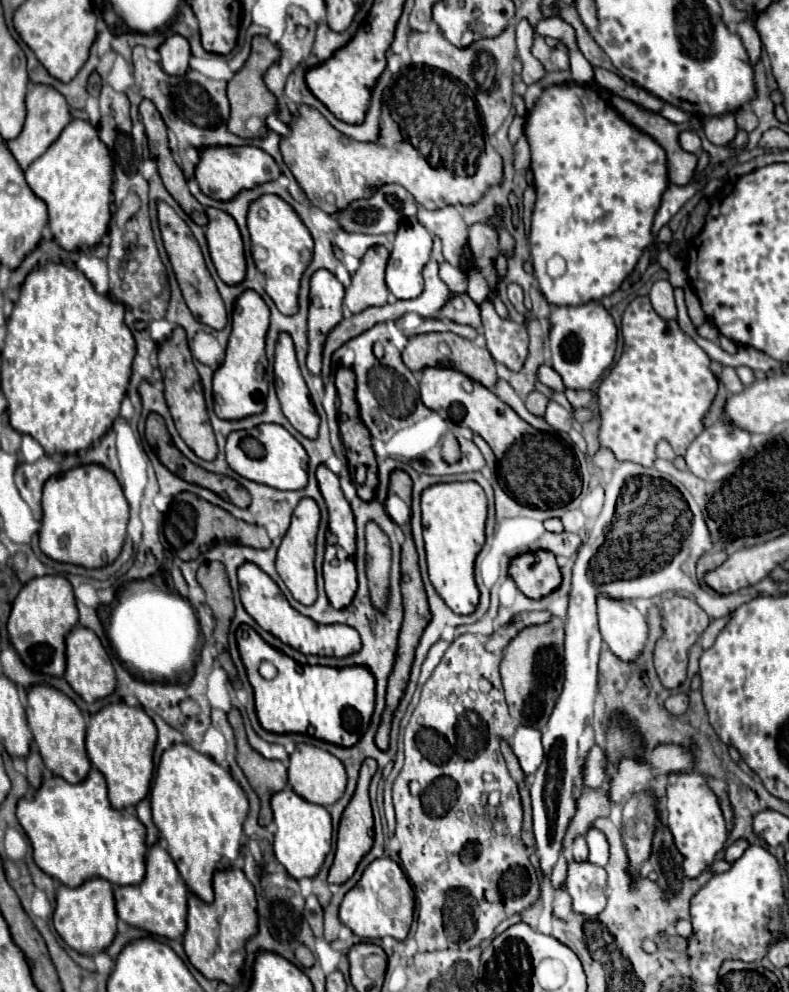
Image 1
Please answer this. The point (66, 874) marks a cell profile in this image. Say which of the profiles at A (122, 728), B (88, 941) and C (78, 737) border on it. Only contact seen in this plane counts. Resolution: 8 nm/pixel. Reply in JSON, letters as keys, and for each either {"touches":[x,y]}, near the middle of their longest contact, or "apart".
{"A":{"touches":[107,791]},"B":{"touches":[86,880]},"C":{"touches":[66,779]}}

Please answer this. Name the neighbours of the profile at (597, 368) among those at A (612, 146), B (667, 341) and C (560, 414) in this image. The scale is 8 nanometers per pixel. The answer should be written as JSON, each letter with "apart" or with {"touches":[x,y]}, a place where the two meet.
{"A":{"touches":[576,305]},"B":{"touches":[605,371]},"C":"apart"}

